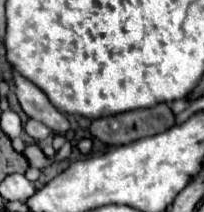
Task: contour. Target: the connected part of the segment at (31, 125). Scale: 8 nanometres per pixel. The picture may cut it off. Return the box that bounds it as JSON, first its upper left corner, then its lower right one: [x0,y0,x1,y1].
[25,119,51,139]

